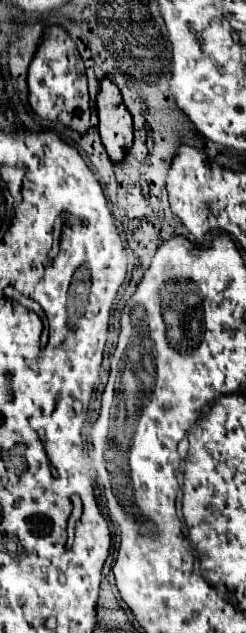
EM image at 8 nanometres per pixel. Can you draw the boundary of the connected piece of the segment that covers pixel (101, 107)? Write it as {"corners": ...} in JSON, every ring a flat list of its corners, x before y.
{"corners":[[108,77,100,79,96,109,104,147,112,161,122,161,124,151,132,147,132,115,128,113,118,87]]}

